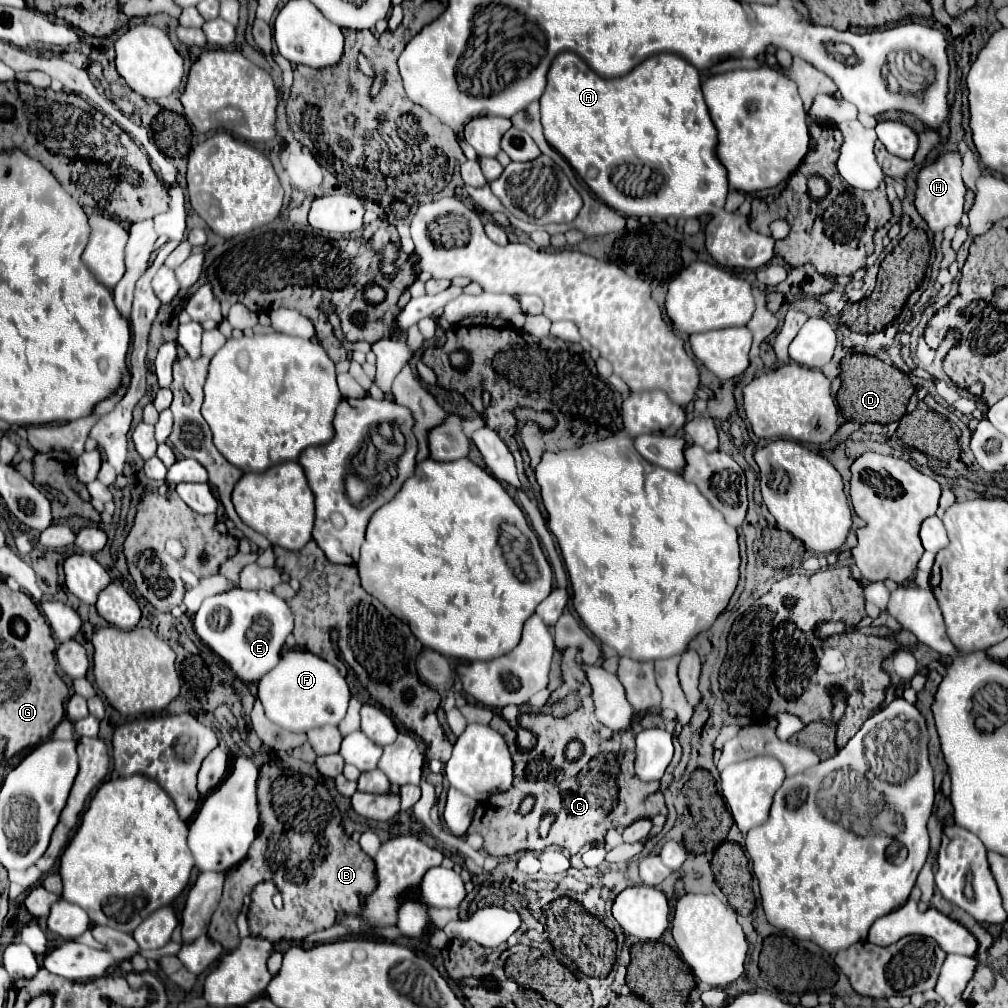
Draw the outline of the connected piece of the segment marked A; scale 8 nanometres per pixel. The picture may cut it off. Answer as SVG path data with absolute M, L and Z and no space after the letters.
M561 53L553 59L549 75L547 75L547 89L541 97L541 123L545 129L545 139L549 141L549 145L553 149L557 149L567 161L569 165L579 173L579 177L589 185L589 189L601 199L605 201L609 207L617 209L619 213L623 213L625 217L659 217L659 219L667 219L667 217L701 217L701 215L713 215L717 211L723 209L725 199L727 199L727 169L723 167L721 161L717 161L717 129L709 117L707 105L703 101L703 93L701 93L701 83L699 83L699 71L685 63L679 55L669 55L669 53L661 53L661 55L653 55L649 59L645 59L641 65L637 65L631 73L617 77L617 79L605 79L599 77L585 61L581 61L581 57L577 53Z

